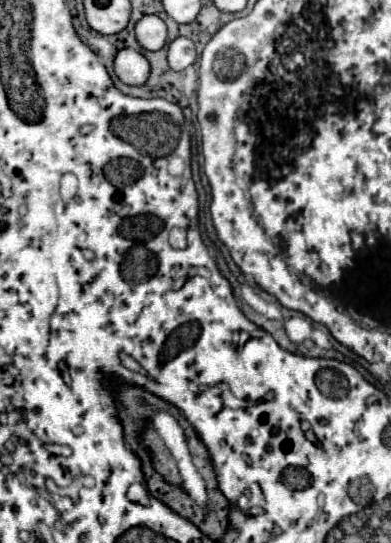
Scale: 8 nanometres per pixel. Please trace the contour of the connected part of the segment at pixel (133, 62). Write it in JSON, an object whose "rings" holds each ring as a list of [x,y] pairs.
{"rings":[[[121,49],[115,57],[115,73],[125,85],[143,85],[149,75],[149,61],[133,49]]]}

